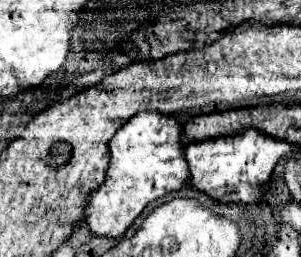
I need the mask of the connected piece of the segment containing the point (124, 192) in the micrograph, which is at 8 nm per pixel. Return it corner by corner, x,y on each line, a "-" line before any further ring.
145,110
135,114
109,142
111,160
103,186
91,194
87,218
83,220
93,234
119,238
135,222
137,216
157,198
183,188
191,174
185,160
185,128
183,120
173,114

